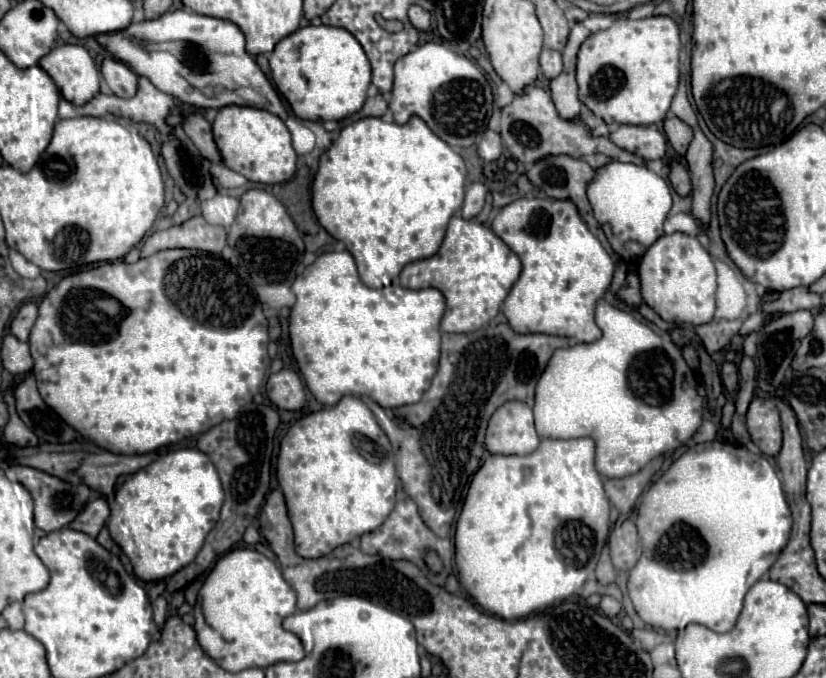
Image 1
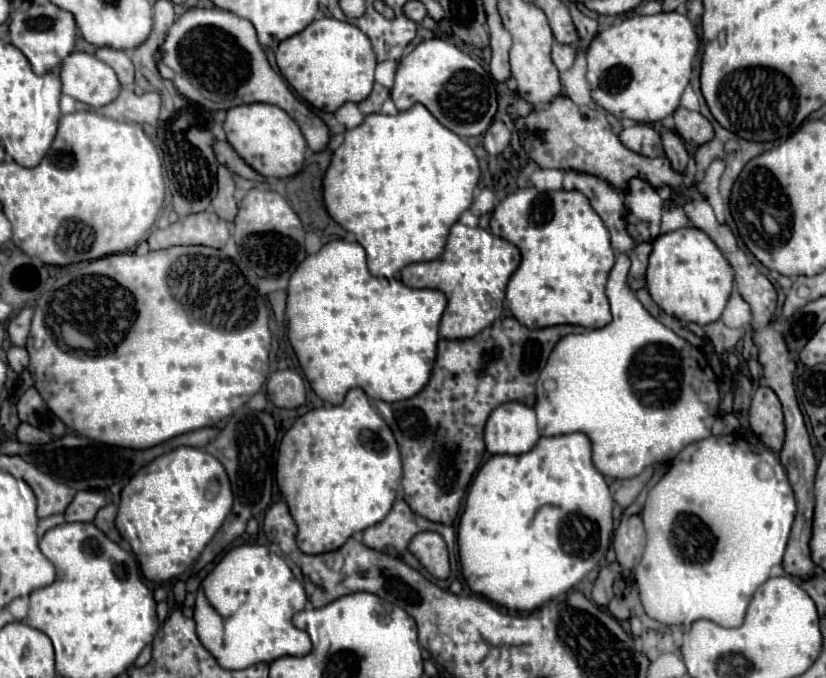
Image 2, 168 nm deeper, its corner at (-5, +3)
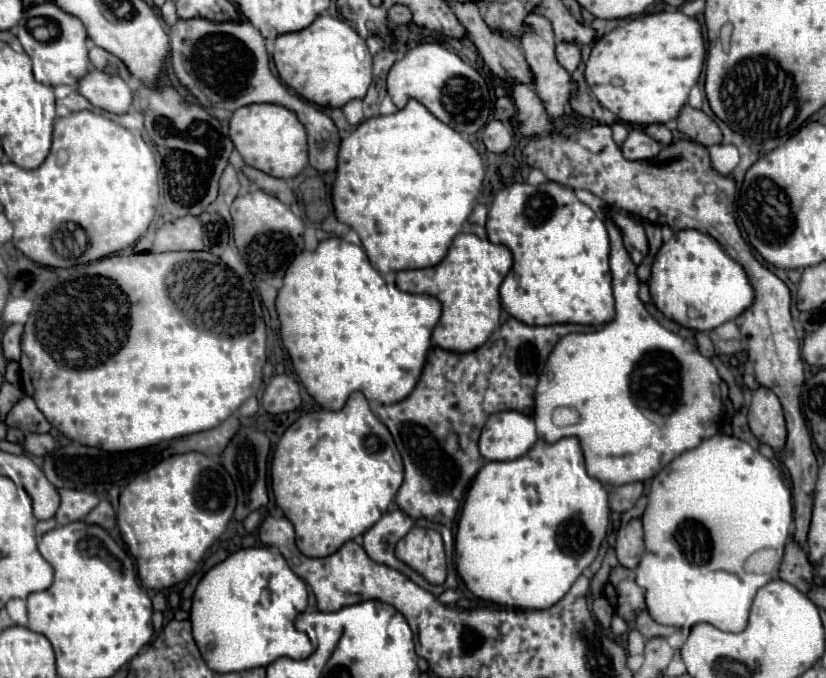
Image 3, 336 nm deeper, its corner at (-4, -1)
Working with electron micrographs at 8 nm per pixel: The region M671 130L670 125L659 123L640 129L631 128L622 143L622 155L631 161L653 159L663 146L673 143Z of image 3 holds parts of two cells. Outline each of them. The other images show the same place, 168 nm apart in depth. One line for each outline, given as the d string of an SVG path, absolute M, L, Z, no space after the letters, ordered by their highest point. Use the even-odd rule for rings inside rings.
M659 123L647 125L645 128L643 128L643 131L645 131L647 135L650 135L652 139L655 139L655 141L662 147L673 143L673 133L671 133L671 130L672 127L670 127L670 125Z
M643 128L630 129L627 139L622 143L621 151L625 159L631 161L640 161L653 159L660 153L662 146L647 135Z

